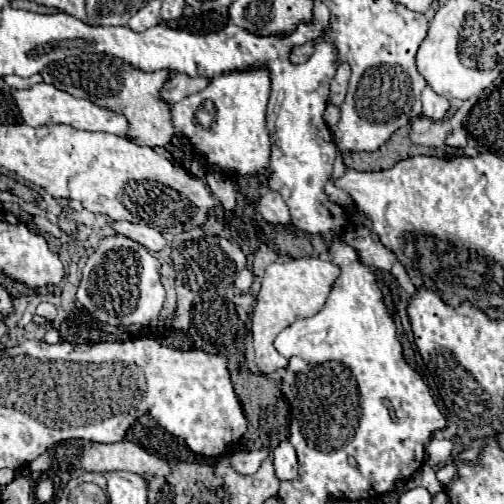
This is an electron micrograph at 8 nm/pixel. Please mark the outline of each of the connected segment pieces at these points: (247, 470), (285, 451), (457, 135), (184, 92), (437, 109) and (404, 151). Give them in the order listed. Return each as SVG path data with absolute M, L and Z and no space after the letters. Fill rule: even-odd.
M255 450L255 452L235 452L231 456L231 466L235 468L235 472L239 474L255 474L263 462L263 458L267 458L267 450Z
M289 440L279 442L279 446L273 450L273 464L275 464L275 474L279 480L295 478L297 456L295 456L295 448L291 446Z
M452 131L446 139L446 144L455 147L455 148L463 148L467 145L468 134L466 131Z
M173 74L171 80L163 86L163 98L171 104L191 96L191 94L197 94L199 90L203 90L205 86L209 84L207 78L199 76L199 78L191 78L187 74Z
M429 86L423 90L421 100L423 100L423 116L433 118L433 120L443 120L445 114L447 114L447 110L449 110L449 106L451 106L447 98L439 96Z
M403 126L393 132L393 136L377 152L345 152L343 162L347 168L367 172L367 170L385 170L409 156L411 140L409 126Z

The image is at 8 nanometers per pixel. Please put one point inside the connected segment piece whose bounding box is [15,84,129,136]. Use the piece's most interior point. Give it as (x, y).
(43, 105)

